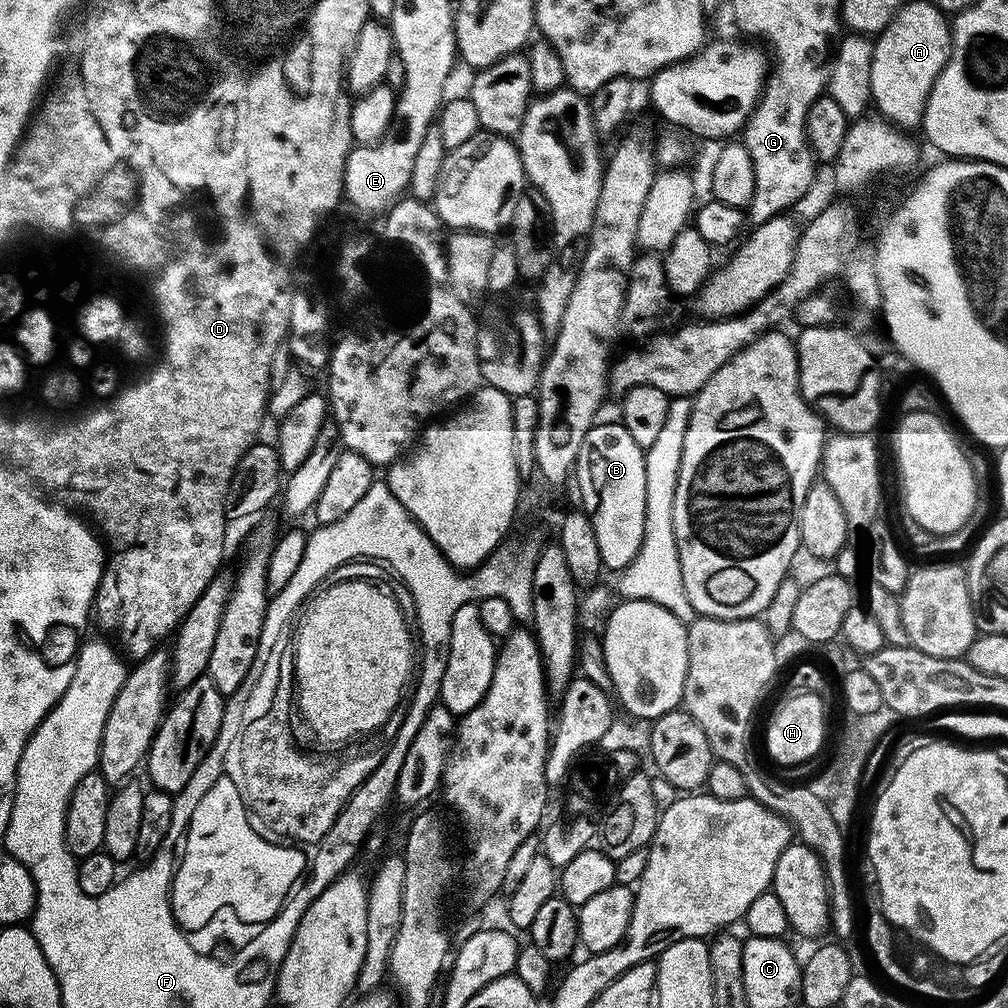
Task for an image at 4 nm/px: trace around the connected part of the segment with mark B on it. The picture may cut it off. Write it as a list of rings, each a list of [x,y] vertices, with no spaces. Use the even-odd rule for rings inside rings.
[[[597,422],[582,438],[574,481],[580,487],[583,511],[589,513],[600,547],[600,563],[619,574],[634,562],[646,530],[646,462],[645,449],[630,438],[623,423]]]

